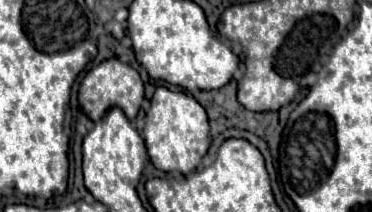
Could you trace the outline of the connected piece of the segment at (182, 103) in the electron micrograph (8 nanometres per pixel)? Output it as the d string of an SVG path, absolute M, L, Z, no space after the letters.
M157 87L151 107L145 117L145 145L151 163L161 171L179 171L183 175L191 173L209 149L209 119L201 103L181 91L171 91L167 87Z

